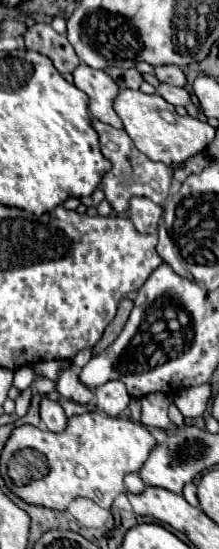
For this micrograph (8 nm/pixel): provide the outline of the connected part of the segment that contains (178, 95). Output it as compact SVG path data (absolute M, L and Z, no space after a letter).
M161 83L159 87L157 87L157 91L161 93L161 97L165 99L165 101L169 101L171 105L183 105L183 107L187 107L189 103L191 103L191 95L189 95L189 89L185 89L185 87L173 87L173 85L165 85L165 83Z

